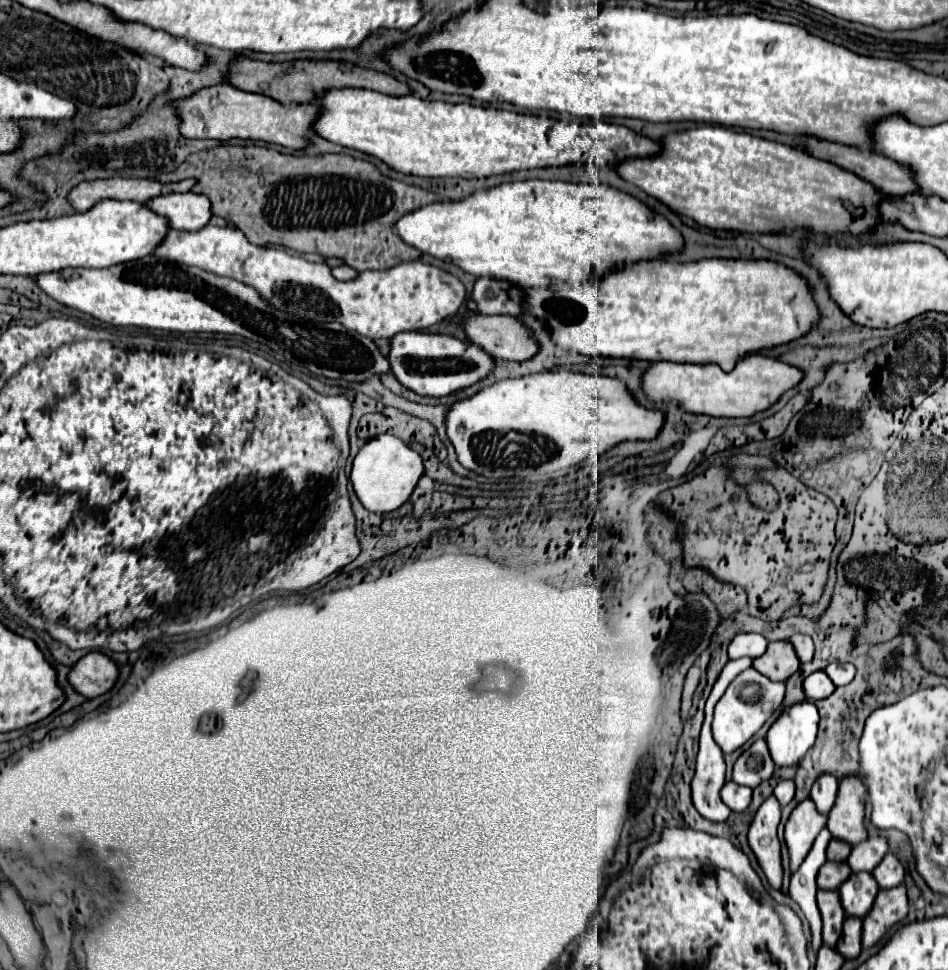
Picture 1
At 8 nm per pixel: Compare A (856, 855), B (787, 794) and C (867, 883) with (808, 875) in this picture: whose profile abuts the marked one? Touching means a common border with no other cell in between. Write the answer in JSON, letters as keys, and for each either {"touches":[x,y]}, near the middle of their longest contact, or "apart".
{"A":"apart","B":"apart","C":"apart"}

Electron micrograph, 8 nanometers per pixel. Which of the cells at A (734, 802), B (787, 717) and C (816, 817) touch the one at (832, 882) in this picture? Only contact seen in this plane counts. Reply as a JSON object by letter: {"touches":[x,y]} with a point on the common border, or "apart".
{"A":"apart","B":"apart","C":"apart"}

